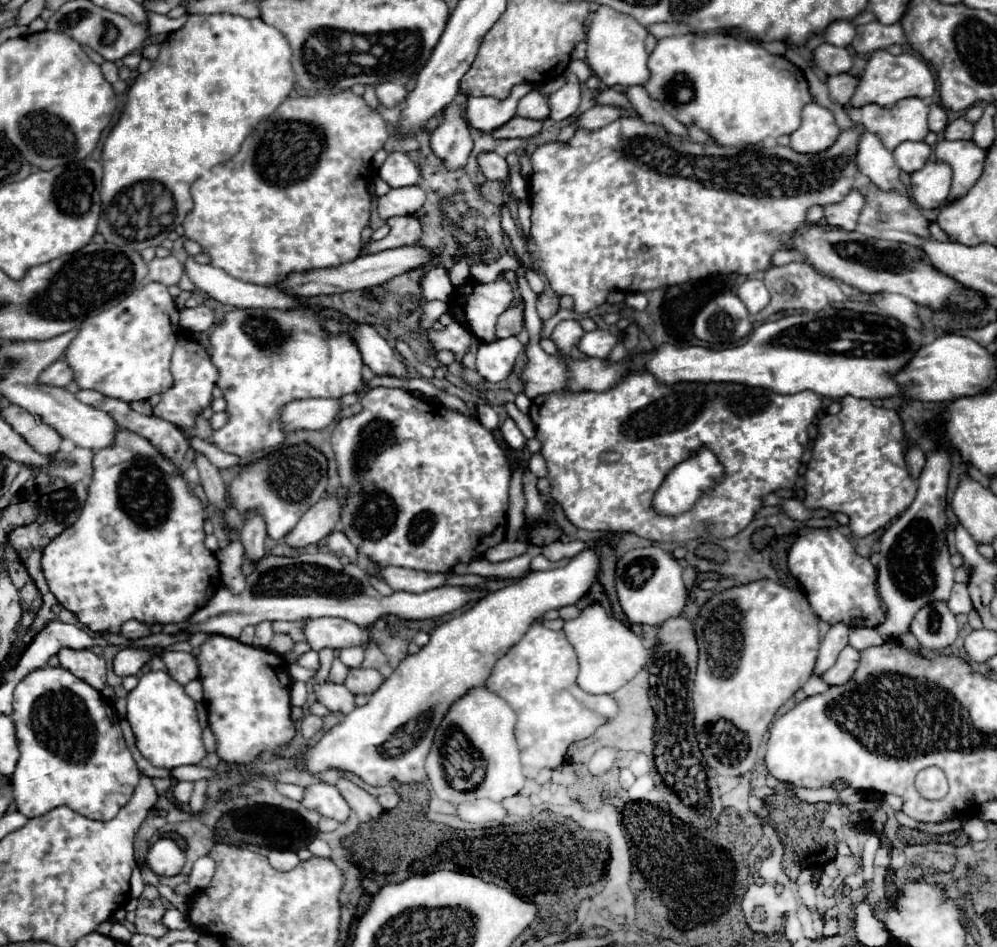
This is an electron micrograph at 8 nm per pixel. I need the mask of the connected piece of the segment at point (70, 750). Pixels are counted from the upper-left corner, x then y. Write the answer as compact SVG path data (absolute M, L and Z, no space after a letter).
M63 667L37 669L15 687L11 717L15 723L21 753L11 779L13 799L19 813L23 813L25 817L39 817L59 805L67 805L87 819L109 821L115 817L121 805L129 803L141 779L141 771L137 769L137 763L123 739L119 717L111 701L105 699L97 689L81 683L81 679L65 671Z

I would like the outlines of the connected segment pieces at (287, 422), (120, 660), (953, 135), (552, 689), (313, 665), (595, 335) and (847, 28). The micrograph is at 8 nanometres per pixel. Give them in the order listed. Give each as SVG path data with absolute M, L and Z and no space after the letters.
M299 399L283 407L281 423L287 431L323 429L341 411L339 399Z
M129 647L129 649L121 649L115 659L113 659L113 671L115 675L119 677L127 677L127 675L137 675L139 669L143 667L143 663L149 661L153 653L147 651L147 649L135 649L135 647Z
M959 117L947 125L945 137L947 139L971 139L973 137L973 123L969 123L965 117Z
M533 621L529 631L523 635L523 639L517 641L493 665L493 671L487 679L487 687L491 691L497 691L497 695L501 695L515 711L515 715L517 715L515 739L517 739L519 751L521 753L523 751L537 753L537 757L527 759L531 763L531 769L527 769L531 779L537 777L537 773L541 771L539 767L535 767L535 761L537 761L537 765L545 763L545 767L547 767L547 763L551 763L549 769L559 767L565 761L565 751L573 741L581 741L585 737L591 737L597 727L601 727L603 723L613 719L613 715L617 715L617 703L611 695L589 695L577 687L575 679L577 679L577 655L575 655L573 647L569 645L565 633L551 631L551 629L543 627L541 621Z
M313 650L309 651L309 653L305 653L302 656L298 657L295 660L295 663L305 668L313 670L318 669L320 666L318 653Z
M597 329L597 331L591 331L591 333L583 335L583 339L579 341L579 349L587 357L605 359L611 353L611 349L617 345L617 341L619 341L619 335L615 335L611 331L605 331L605 329Z
M833 21L825 29L825 41L837 47L847 47L855 37L855 27L849 21Z

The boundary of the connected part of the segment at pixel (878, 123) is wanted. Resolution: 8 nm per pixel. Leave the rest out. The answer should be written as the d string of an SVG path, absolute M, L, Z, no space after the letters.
M919 97L901 99L889 111L877 105L865 105L861 109L849 109L847 113L853 123L861 123L867 131L873 131L889 151L903 141L923 141L929 133L929 103Z

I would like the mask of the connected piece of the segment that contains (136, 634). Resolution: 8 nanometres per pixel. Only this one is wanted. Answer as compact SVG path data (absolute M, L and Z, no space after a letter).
M127 621L125 625L123 625L123 629L121 629L121 635L123 637L127 637L127 639L141 639L141 637L147 637L147 635L151 635L151 629L149 629L149 625L145 625L145 623L141 623L141 621Z

